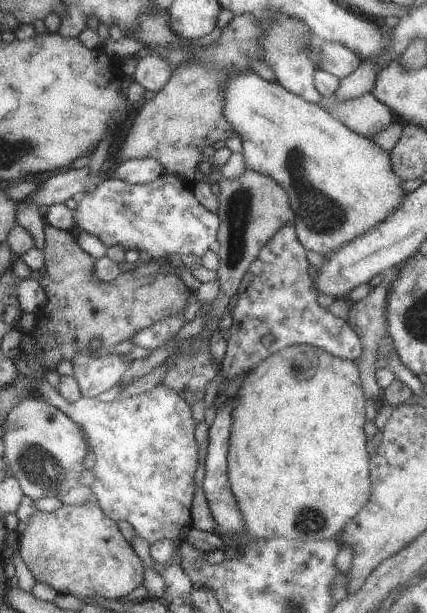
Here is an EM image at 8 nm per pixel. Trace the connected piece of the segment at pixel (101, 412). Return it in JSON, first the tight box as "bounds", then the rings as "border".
{"bounds":[33,379,198,545],"border":[[[44,379],[35,381],[33,390],[33,397],[57,407],[84,434],[88,453],[91,452],[94,459],[94,464],[89,469],[93,482],[88,487],[105,517],[115,523],[127,522],[136,537],[147,541],[148,545],[163,539],[169,539],[177,545],[186,541],[185,537],[192,528],[191,501],[197,491],[193,476],[198,459],[191,406],[181,394],[159,384],[142,393],[127,398],[117,397],[107,402],[85,397],[80,397],[77,401],[65,401]]]}

